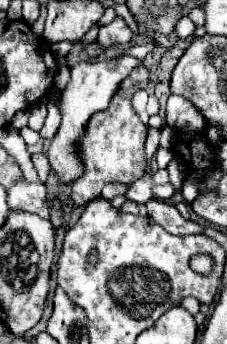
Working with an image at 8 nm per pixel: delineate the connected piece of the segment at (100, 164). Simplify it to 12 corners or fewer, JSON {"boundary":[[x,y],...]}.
{"boundary":[[136,67],[108,109],[92,115],[70,185],[80,205],[108,183],[144,175],[146,125],[132,95],[150,71]]}

